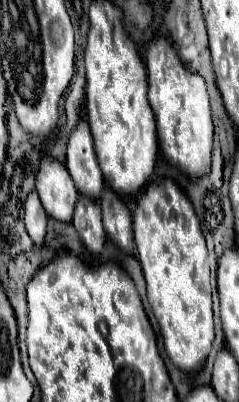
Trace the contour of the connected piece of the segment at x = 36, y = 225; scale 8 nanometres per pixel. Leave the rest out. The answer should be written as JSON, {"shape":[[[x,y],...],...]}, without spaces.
{"shape":[[[31,191],[31,195],[27,195],[25,199],[25,229],[33,239],[33,243],[37,245],[43,243],[47,231],[47,213],[43,211],[37,191]]]}

